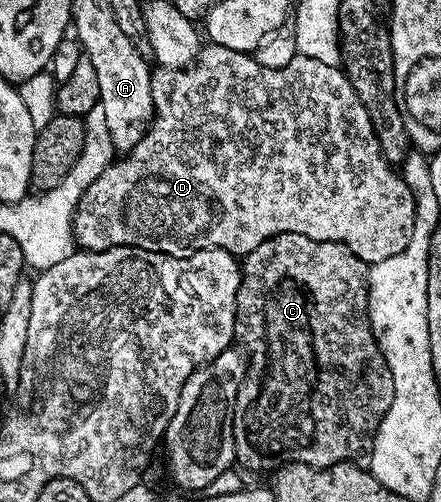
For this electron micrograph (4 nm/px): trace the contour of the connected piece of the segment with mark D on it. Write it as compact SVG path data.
M208 42L201 47L192 67L157 67L152 72L152 111L152 122L144 137L133 146L131 152L102 171L82 194L72 224L75 243L81 249L101 252L113 246L123 246L145 248L167 256L186 256L189 252L200 252L203 248L221 248L237 258L243 258L271 236L297 232L315 240L338 240L369 266L386 258L394 258L394 254L402 254L402 250L406 250L414 230L416 199L403 175L382 154L370 114L361 108L354 86L350 86L347 76L339 67L326 66L326 62L318 62L318 58L297 54L286 66L264 68L247 52Z

